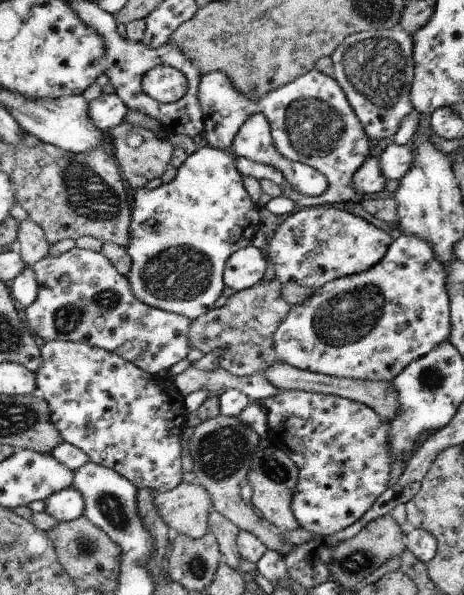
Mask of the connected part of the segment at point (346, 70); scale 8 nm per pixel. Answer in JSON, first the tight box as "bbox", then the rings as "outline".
{"bbox":[329,24,414,140],"outline":[[[397,24],[390,29],[361,31],[346,36],[329,56],[333,69],[331,77],[343,89],[363,133],[371,140],[393,137],[403,116],[413,112],[409,102],[414,68],[412,42],[411,35]]]}

